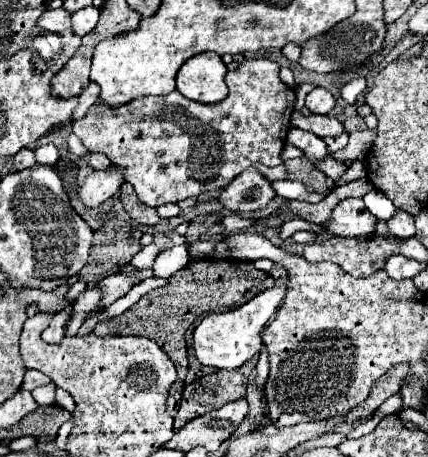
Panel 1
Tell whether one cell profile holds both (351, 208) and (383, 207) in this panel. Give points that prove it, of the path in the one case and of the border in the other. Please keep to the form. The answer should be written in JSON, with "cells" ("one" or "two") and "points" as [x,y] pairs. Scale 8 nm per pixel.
{"cells":"two","points":[[363,199],[365,205],[367,206],[367,209],[373,215],[375,215],[377,219],[380,220]]}

